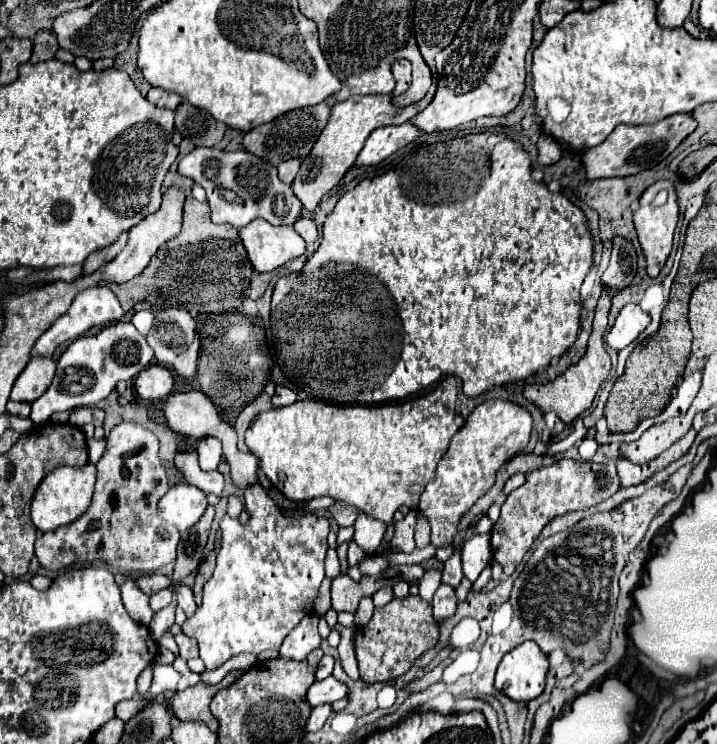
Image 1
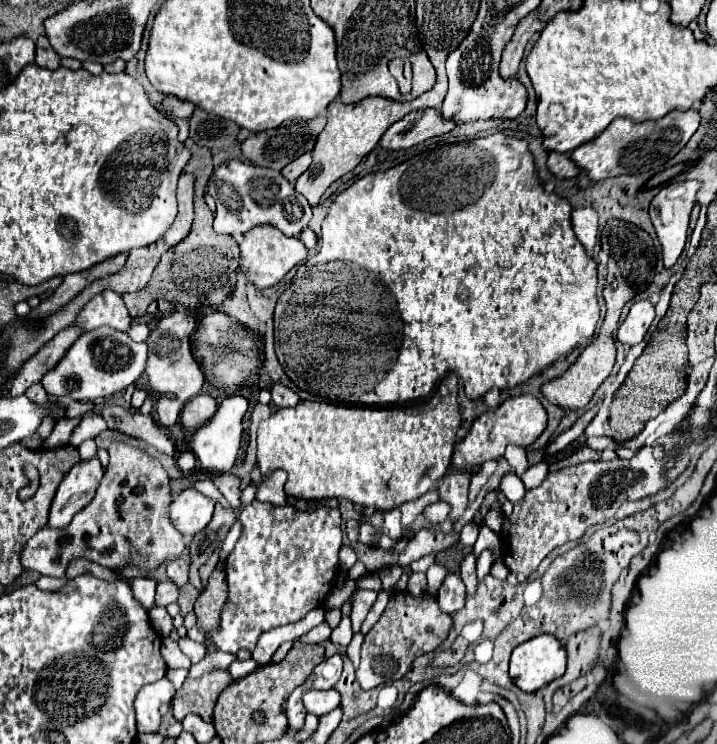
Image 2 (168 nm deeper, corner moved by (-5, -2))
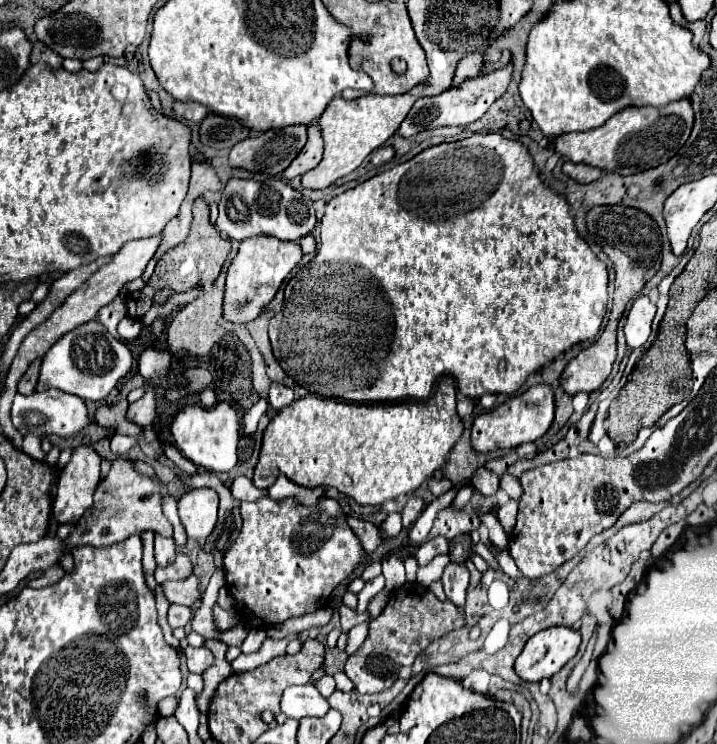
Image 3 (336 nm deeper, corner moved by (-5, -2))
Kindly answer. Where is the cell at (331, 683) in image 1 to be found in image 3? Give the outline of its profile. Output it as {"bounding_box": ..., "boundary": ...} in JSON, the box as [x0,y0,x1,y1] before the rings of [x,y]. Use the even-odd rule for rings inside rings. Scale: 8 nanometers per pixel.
{"bounding_box":[280,685,328,719],"boundary":[[[300,685],[290,687],[282,693],[280,709],[290,719],[304,719],[304,717],[322,717],[328,713],[328,701],[318,693],[314,685]]]}

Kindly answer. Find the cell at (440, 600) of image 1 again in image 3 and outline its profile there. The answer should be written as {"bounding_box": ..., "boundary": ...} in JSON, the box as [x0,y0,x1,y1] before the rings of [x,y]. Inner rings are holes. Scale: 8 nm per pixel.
{"bounding_box":[442,563,470,607],"boundary":[[[448,563],[446,565],[446,569],[442,573],[442,585],[444,585],[446,597],[456,607],[464,607],[468,581],[470,581],[470,573],[468,573],[468,569],[466,569],[464,563]]]}

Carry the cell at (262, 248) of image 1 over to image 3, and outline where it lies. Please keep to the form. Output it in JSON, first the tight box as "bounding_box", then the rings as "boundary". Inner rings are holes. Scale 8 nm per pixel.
{"bounding_box":[224,237,302,325],"boundary":[[[252,237],[240,243],[238,255],[226,269],[224,287],[224,319],[238,325],[248,325],[254,321],[264,307],[274,299],[286,275],[300,263],[302,249],[298,243],[278,241],[274,237]]]}

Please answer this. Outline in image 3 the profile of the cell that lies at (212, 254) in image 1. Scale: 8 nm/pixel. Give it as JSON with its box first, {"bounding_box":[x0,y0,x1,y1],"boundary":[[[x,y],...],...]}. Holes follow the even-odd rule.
{"bounding_box":[128,197,230,319],"boundary":[[[200,197],[194,201],[194,221],[190,227],[190,235],[186,237],[184,243],[176,245],[174,249],[166,251],[162,255],[162,259],[158,259],[156,269],[150,277],[150,281],[144,285],[144,289],[140,289],[138,293],[134,293],[132,301],[128,301],[128,317],[132,319],[142,319],[144,313],[152,307],[152,297],[158,289],[162,287],[170,287],[176,293],[188,291],[196,285],[212,285],[214,279],[218,277],[222,263],[226,259],[226,255],[230,253],[230,241],[224,239],[216,227],[210,225],[210,209],[206,205],[206,201]]]}

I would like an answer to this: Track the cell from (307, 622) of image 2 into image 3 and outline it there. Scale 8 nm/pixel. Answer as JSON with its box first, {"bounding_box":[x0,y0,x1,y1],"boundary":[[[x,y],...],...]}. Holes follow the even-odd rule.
{"bounding_box":[240,629,266,653],"boundary":[[[250,629],[250,631],[248,631],[248,637],[244,639],[244,643],[242,643],[242,647],[240,647],[242,653],[254,653],[254,651],[258,651],[264,639],[266,639],[264,629]]]}

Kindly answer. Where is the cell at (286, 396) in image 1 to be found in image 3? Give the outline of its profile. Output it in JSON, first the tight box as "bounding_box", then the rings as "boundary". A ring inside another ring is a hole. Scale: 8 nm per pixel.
{"bounding_box":[268,383,294,411],"boundary":[[[272,383],[270,397],[268,397],[268,403],[272,405],[272,409],[280,411],[282,407],[288,407],[292,401],[294,401],[294,391],[292,389],[288,389],[286,385],[280,385],[280,383]]]}

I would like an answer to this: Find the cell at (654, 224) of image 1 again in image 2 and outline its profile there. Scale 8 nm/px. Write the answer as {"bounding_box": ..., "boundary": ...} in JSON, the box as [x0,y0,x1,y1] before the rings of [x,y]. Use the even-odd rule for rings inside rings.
{"bounding_box":[650,181,698,269],"boundary":[[[698,181],[666,185],[650,203],[650,219],[662,247],[666,269],[670,269],[678,261],[684,249],[690,211],[696,203],[696,191]]]}

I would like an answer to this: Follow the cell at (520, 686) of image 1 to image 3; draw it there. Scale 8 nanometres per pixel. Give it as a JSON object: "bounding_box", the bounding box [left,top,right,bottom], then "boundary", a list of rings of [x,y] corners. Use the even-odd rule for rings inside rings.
{"bounding_box":[516,627,580,681],"boundary":[[[548,627],[528,639],[516,659],[516,673],[524,681],[542,681],[558,673],[578,651],[580,631],[572,627]]]}

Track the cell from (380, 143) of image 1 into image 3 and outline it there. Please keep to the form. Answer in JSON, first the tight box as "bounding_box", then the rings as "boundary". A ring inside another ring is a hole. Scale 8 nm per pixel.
{"bounding_box":[398,65,512,137],"boundary":[[[506,65],[504,69],[498,69],[494,73],[488,75],[478,75],[478,77],[470,77],[460,85],[452,85],[450,89],[446,89],[440,95],[432,95],[432,97],[422,97],[414,103],[414,107],[410,109],[408,117],[402,121],[398,135],[402,137],[412,137],[420,131],[424,131],[426,127],[444,127],[444,125],[468,125],[472,121],[478,121],[488,107],[506,91],[508,83],[512,79],[512,65]]]}

